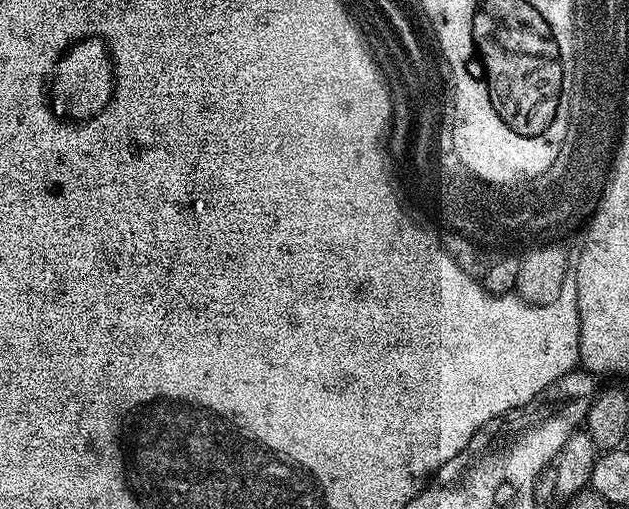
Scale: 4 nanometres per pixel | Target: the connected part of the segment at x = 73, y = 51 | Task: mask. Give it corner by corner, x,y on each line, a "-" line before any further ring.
83,33
83,37
71,37
71,41
55,53
55,61
51,61
47,77
43,77
43,109
51,113
51,121
59,121
59,125
67,125
67,129
99,129
99,125
111,117
115,93
119,93
119,65
115,65
115,49
111,49
111,41
107,41
103,33

